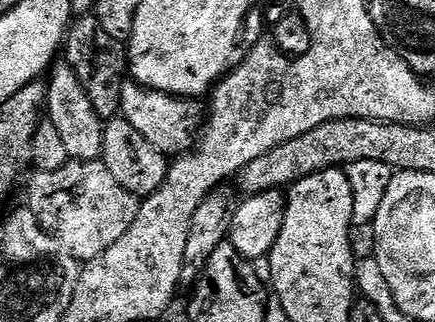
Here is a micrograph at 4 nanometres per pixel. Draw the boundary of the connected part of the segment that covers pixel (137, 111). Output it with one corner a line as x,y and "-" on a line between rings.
126,80
122,84
122,100
120,108
120,117
126,118
131,124
131,128
135,128
135,132
140,132
146,140
155,144
155,148
159,148
159,152
163,152
167,156
180,156
189,153
193,149
206,121
206,107
201,107
200,101
191,98
176,98
173,94
164,94
158,90
147,90
135,81

